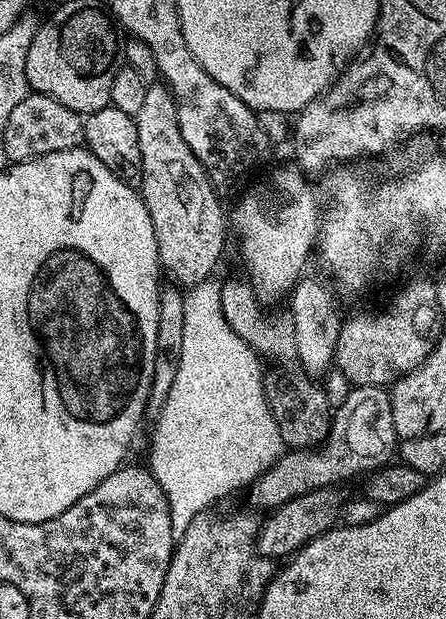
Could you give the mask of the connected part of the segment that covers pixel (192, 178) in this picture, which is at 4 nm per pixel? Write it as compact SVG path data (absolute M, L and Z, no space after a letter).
M149 85L145 88L143 105L135 116L139 133L139 157L141 158L141 174L139 190L141 200L147 205L147 213L151 213L151 225L155 229L157 252L166 276L169 275L174 284L188 289L199 281L210 278L214 274L217 262L225 251L225 231L227 235L227 215L221 212L221 203L213 192L214 184L205 173L205 168L187 149L187 141L183 141L177 106L173 104L173 94L164 85Z

